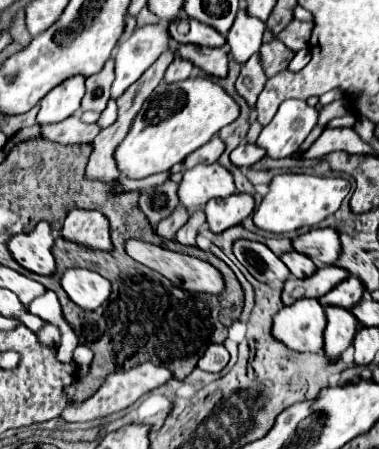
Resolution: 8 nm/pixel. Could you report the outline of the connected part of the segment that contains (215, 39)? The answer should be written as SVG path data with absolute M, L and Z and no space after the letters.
M188 18L188 24L190 24L190 32L188 34L180 34L178 28L176 28L176 22L170 26L170 34L176 42L180 44L198 44L198 46L222 46L226 42L226 38L214 30L212 26L206 26L194 18Z

